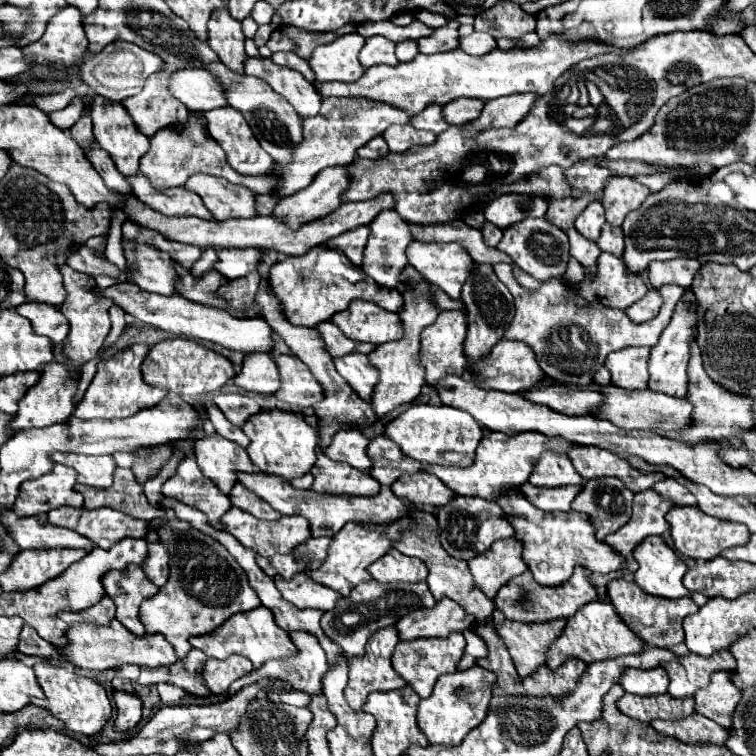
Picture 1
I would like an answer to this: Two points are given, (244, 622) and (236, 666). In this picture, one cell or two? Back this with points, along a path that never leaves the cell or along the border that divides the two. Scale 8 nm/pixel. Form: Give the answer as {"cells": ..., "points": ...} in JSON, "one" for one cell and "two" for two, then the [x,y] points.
{"cells":"two","points":[[208,658],[223,660],[227,657],[230,657],[232,654],[242,655],[243,657],[246,657],[249,661],[251,661],[254,668]]}

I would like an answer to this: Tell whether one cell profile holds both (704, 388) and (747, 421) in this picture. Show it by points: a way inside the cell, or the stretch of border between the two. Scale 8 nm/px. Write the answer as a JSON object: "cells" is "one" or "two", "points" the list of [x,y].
{"cells":"one","points":[[728,405]]}

